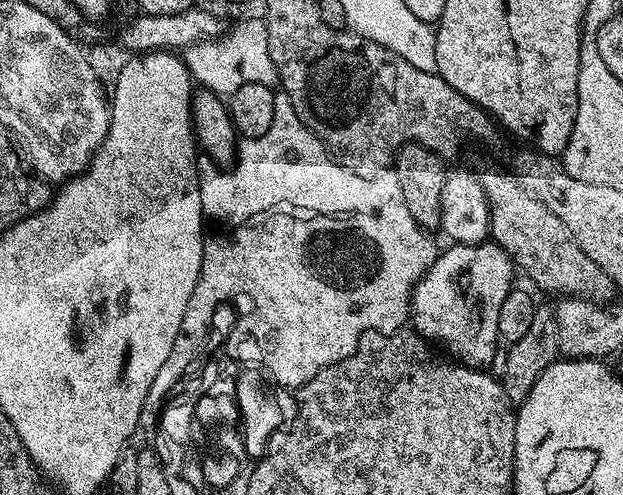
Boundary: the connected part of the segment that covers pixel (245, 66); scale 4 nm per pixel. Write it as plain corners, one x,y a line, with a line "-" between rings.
251,18
235,25
229,32
212,41
195,43
182,51
181,57
191,77
196,83
215,82
209,90
223,98
227,98
239,87
248,82
259,82
260,85
274,87
278,83
277,67
267,50
267,30
264,19

